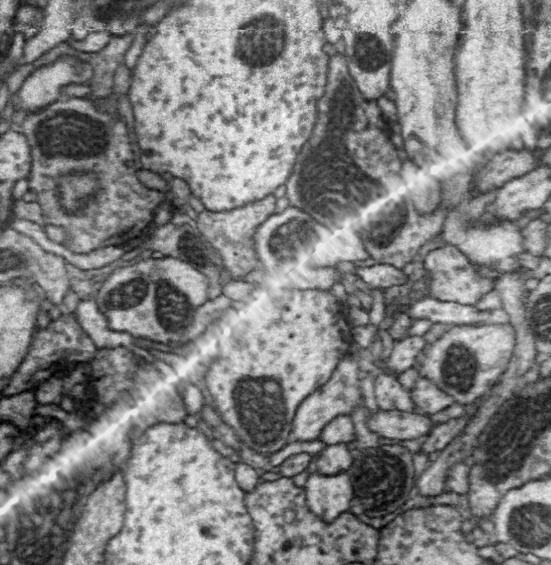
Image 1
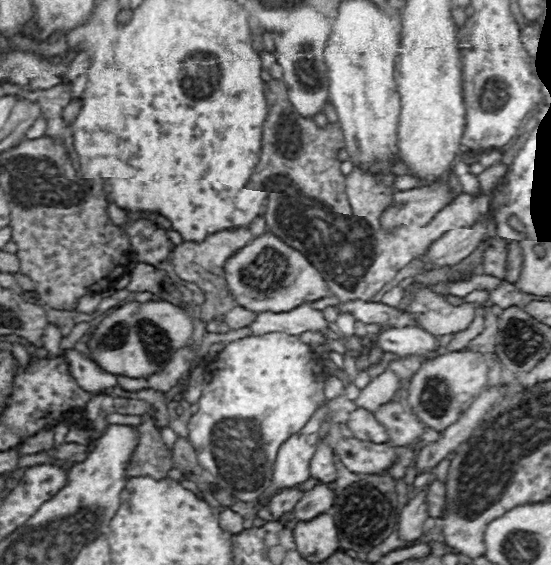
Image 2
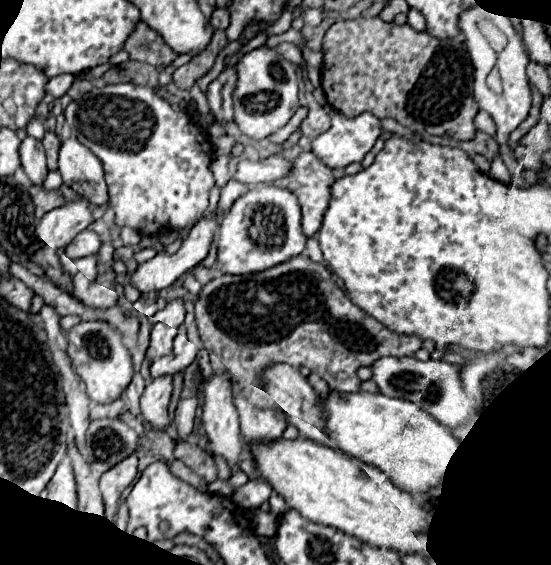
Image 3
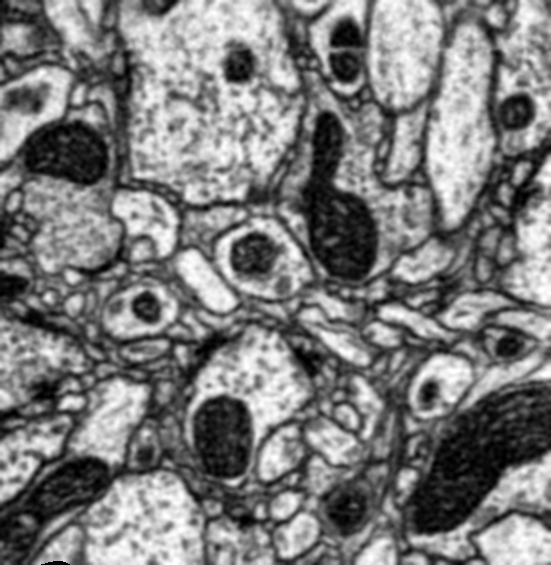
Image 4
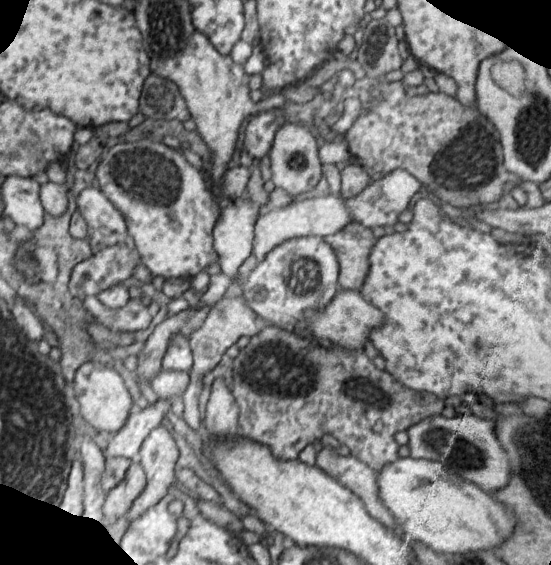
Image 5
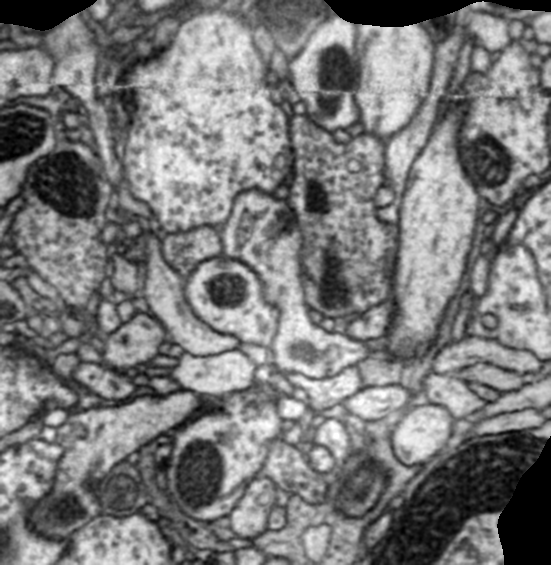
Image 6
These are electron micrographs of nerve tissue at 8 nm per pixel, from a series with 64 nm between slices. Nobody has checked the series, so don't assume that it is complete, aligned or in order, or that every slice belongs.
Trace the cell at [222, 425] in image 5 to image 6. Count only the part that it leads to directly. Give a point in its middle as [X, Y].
[372, 324]

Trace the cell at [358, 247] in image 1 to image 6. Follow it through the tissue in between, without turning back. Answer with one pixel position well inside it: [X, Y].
[229, 298]

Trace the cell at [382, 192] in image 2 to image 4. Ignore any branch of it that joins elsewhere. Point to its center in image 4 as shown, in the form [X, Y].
[408, 136]

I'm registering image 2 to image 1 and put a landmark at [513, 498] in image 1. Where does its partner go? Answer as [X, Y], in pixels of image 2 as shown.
[497, 523]

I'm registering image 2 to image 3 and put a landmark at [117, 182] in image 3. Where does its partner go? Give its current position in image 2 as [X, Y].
[291, 424]

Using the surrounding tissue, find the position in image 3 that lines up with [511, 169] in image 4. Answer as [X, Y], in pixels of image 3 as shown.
[268, 514]

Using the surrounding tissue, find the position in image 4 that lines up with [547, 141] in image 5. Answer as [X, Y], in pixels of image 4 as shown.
[26, 85]

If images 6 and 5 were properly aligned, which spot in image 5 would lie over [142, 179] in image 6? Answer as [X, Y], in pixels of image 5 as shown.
[442, 238]

